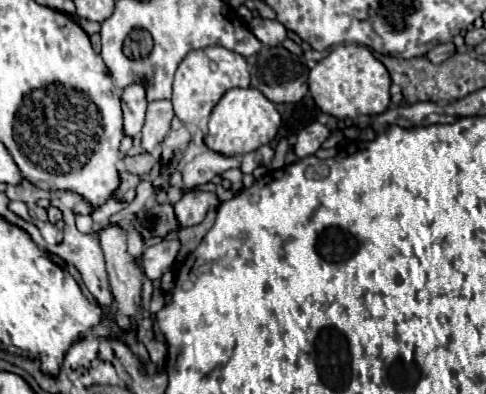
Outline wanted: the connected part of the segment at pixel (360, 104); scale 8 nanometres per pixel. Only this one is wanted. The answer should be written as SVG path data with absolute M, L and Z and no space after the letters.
M336 46L322 58L308 76L308 86L316 106L340 120L354 120L358 114L382 114L390 104L390 74L366 46Z

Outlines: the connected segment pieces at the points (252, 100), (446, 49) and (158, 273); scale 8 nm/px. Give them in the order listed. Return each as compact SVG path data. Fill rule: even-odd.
M232 88L224 94L224 100L220 100L220 104L216 104L216 108L212 110L206 146L226 156L246 154L264 144L270 144L278 128L280 128L280 114L258 88Z
M446 42L446 44L438 44L436 48L432 48L426 56L428 56L428 60L432 60L432 64L440 64L446 58L450 58L454 52L456 52L454 44L452 42Z
M162 240L160 244L154 244L146 250L146 256L142 256L142 268L144 274L150 280L162 278L162 274L174 264L176 254L180 250L180 240Z

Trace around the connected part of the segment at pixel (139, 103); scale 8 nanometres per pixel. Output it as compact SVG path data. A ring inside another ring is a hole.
M130 84L128 88L124 88L120 100L122 100L122 112L124 112L124 134L134 138L142 130L146 106L148 106L144 86Z

